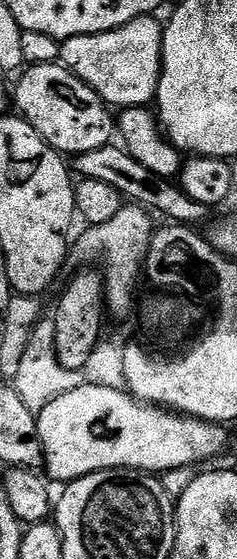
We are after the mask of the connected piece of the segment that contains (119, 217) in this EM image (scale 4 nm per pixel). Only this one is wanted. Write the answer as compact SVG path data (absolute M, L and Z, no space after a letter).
M126 204L112 220L101 226L88 227L85 236L77 239L68 252L68 266L79 269L103 259L104 300L108 316L117 321L129 320L135 309L135 293L139 275L142 276L151 238L155 232L152 216L136 204Z

